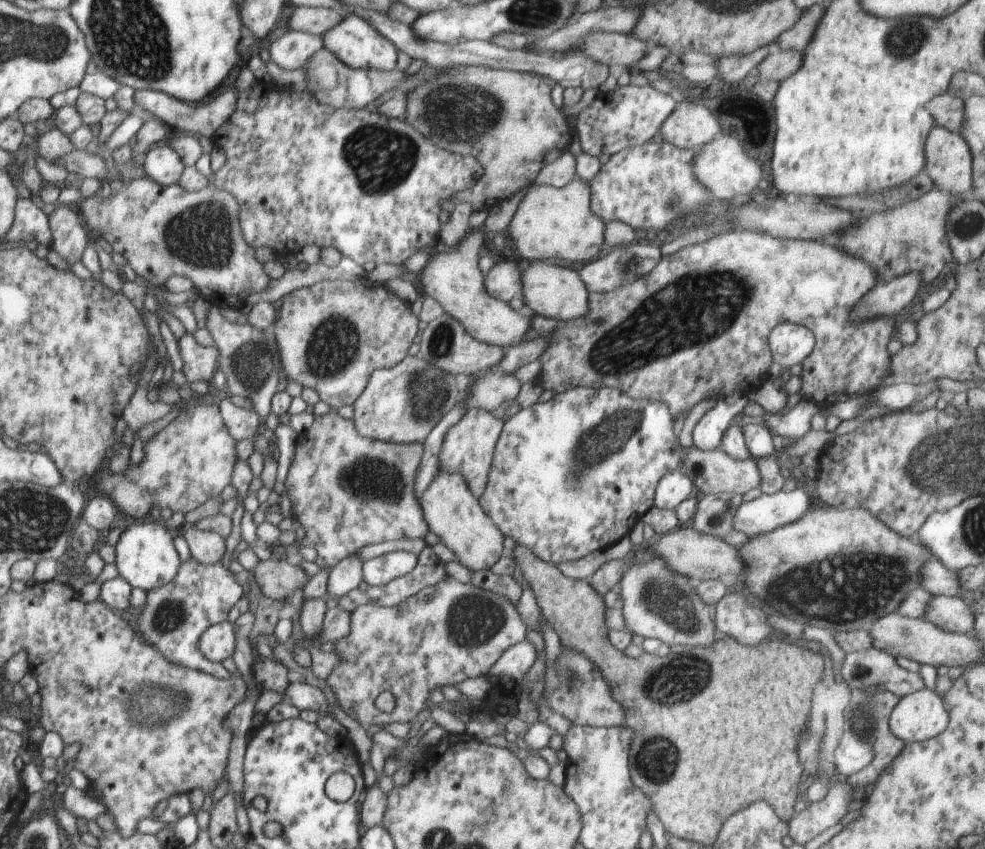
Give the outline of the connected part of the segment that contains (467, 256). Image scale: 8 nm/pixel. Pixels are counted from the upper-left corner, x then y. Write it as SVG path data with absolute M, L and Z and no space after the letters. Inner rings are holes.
M481 229L478 231L467 231L466 236L464 236L460 242L458 242L458 244L456 244L456 246L452 246L454 248L454 250L452 250L451 252L451 247L450 247L450 251L449 252L438 252L438 253L434 253L432 254L432 256L430 256L427 265L424 267L423 270L421 270L418 274L418 280L416 282L418 290L420 292L420 294L426 296L426 298L434 298L434 300L436 300L436 302L438 302L438 304L440 304L440 306L442 306L442 308L444 308L444 313L448 316L448 317L452 317L453 319L458 320L458 322L460 322L460 324L462 324L462 328L464 328L464 330L468 331L468 334L470 334L470 336L473 336L476 340L479 340L481 343L486 343L486 344L492 344L494 346L504 346L504 348L508 349L509 347L512 347L513 345L522 343L522 340L524 340L524 336L526 336L526 332L528 332L528 330L530 330L530 322L532 322L532 312L528 311L528 310L512 310L512 306L510 306L510 304L508 304L507 302L502 302L501 300L492 298L492 296L490 296L490 294L488 294L486 292L486 288L484 288L484 278L485 276L482 275L482 271L480 271L480 268L478 267L478 260L480 260L480 257L482 256L483 253L485 253L485 246L486 246L486 241L489 238L488 236L489 234L486 232L485 229Z

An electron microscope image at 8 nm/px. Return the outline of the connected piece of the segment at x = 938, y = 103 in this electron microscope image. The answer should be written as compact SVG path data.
M952 94L936 96L930 104L926 104L934 118L935 126L946 128L950 132L959 133L964 118L964 100Z

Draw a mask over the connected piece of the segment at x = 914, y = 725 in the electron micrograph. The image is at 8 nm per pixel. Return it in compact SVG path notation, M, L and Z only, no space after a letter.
M922 689L903 696L889 718L896 738L905 743L924 742L946 730L949 711L936 691Z

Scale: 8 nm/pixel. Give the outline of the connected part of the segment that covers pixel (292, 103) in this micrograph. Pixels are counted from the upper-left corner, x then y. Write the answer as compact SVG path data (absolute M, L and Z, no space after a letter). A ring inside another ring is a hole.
M258 79L252 88L240 94L242 102L236 96L236 114L212 137L214 145L226 156L226 162L214 172L213 179L218 190L226 190L237 198L241 230L245 241L255 249L266 246L277 255L288 256L308 245L334 247L360 266L366 262L403 265L418 250L439 238L440 202L474 188L484 174L476 158L438 148L403 119L386 118L368 108L336 110L318 102L308 91L265 92Z

